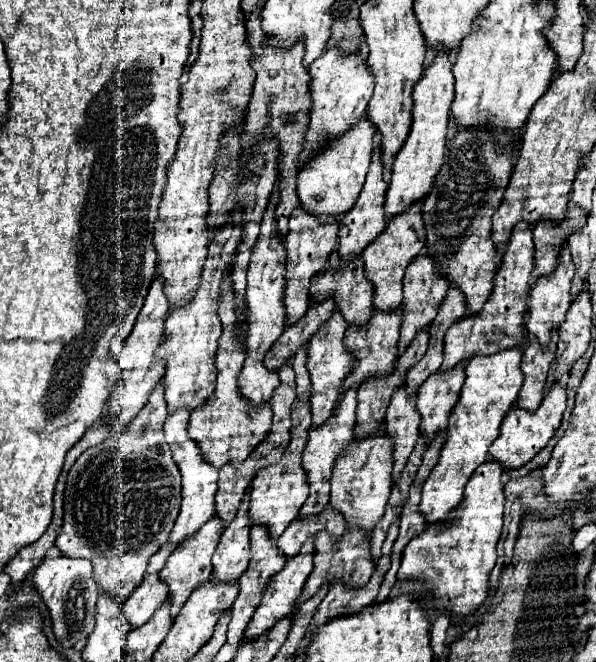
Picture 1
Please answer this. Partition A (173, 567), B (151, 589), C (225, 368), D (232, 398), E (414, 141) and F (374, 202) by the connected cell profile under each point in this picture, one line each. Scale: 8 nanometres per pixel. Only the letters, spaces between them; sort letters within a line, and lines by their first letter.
A
B
C D
E
F

